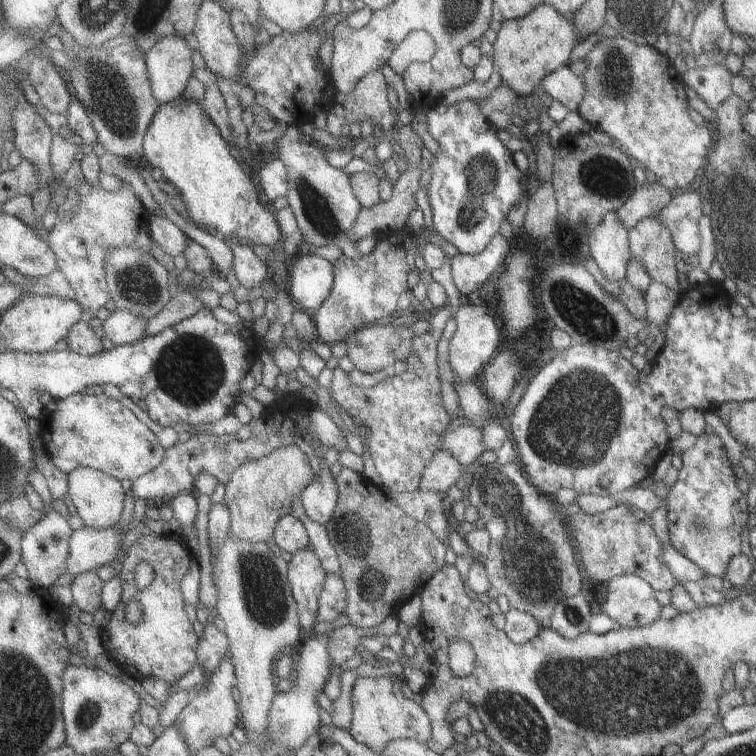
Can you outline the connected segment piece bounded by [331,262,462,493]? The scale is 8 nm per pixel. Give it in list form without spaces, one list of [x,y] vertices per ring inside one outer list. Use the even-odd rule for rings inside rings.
[[[452,262],[432,272],[434,281],[439,281],[448,290],[451,303],[450,306],[433,312],[429,320],[432,326],[429,332],[414,338],[414,353],[406,372],[400,376],[388,377],[376,386],[366,388],[354,386],[350,374],[338,367],[334,371],[335,378],[331,389],[334,401],[349,412],[358,429],[365,424],[372,431],[368,447],[383,484],[402,493],[419,491],[422,476],[436,459],[442,436],[453,420],[444,406],[442,396],[438,344],[442,340],[448,320],[456,319],[462,297],[454,280]]]

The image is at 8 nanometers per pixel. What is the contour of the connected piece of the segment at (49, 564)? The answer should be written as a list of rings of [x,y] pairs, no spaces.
[[[50,509],[44,520],[40,520],[36,526],[26,533],[23,543],[23,562],[27,566],[31,582],[39,587],[52,588],[52,584],[60,580],[60,576],[66,572],[68,558],[72,554],[70,550],[70,540],[72,540],[74,528],[70,520]]]

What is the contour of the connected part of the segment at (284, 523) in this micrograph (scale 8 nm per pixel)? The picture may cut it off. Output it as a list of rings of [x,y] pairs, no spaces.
[[[292,513],[278,524],[273,542],[284,552],[296,555],[309,548],[312,540],[306,524]]]

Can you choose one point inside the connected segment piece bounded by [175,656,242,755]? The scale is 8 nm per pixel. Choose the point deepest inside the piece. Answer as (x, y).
(215, 713)

